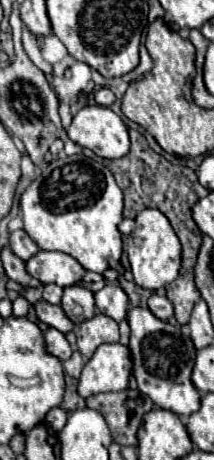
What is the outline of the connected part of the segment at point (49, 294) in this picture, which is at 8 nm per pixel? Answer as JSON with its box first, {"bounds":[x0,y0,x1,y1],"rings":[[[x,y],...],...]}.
{"bounds":[43,283,63,305],"rings":[[[49,283],[49,285],[43,287],[43,299],[49,301],[49,303],[53,303],[53,305],[59,305],[61,303],[61,295],[63,295],[63,289],[59,285]]]}

